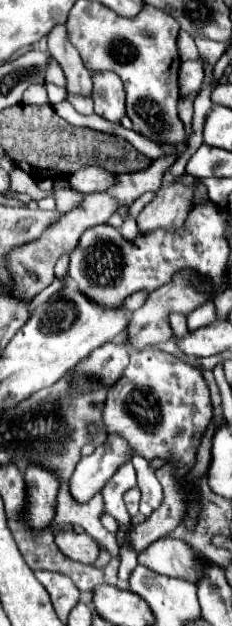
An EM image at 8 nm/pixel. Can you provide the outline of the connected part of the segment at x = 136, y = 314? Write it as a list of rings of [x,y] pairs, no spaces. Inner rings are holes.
[[[177,277],[177,281],[173,281],[173,285],[165,285],[161,289],[157,289],[157,293],[151,293],[147,297],[147,301],[131,313],[129,317],[129,325],[127,325],[127,341],[133,345],[133,349],[145,349],[149,345],[159,345],[163,341],[169,341],[173,337],[173,331],[169,329],[169,325],[165,325],[165,313],[169,313],[169,309],[177,311],[177,313],[191,313],[193,309],[197,309],[203,301],[209,301],[213,297],[201,297],[201,293],[193,293],[193,289],[185,289],[185,281],[181,281],[181,277]]]

